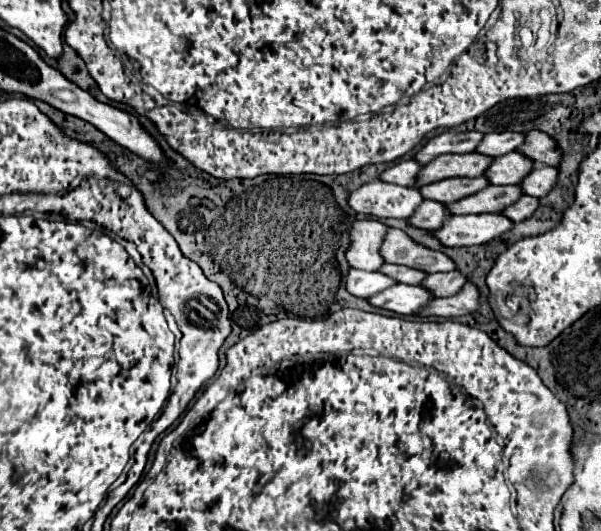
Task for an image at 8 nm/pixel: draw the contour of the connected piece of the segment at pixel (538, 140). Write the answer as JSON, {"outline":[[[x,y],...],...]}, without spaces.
{"outline":[[[529,131],[527,141],[523,141],[523,145],[519,145],[517,151],[527,155],[527,159],[531,159],[533,163],[543,163],[543,165],[555,167],[561,161],[561,153],[559,153],[555,141],[539,131]]]}

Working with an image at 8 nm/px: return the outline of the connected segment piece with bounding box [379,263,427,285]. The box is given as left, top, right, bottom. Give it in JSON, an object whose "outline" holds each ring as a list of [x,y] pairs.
{"outline":[[[383,265],[383,269],[379,269],[381,273],[387,273],[391,279],[395,279],[397,283],[403,283],[403,285],[419,285],[427,273],[421,273],[417,269],[409,269],[409,267],[403,267],[403,265]]]}

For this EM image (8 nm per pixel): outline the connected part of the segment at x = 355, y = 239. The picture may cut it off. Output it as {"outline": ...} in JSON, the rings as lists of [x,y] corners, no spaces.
{"outline":[[[377,219],[355,221],[349,229],[349,247],[345,251],[349,267],[377,271],[383,265],[383,259],[379,259],[379,245],[387,229],[389,227],[385,227]]]}

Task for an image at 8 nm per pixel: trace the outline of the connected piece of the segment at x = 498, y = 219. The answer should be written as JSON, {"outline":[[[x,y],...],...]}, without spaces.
{"outline":[[[499,213],[457,215],[449,217],[439,229],[435,229],[433,237],[437,237],[443,247],[483,245],[505,233],[511,225],[513,223]]]}

